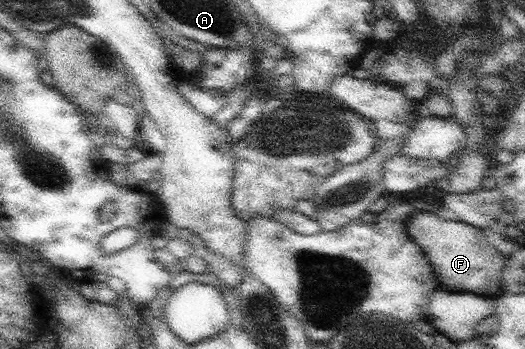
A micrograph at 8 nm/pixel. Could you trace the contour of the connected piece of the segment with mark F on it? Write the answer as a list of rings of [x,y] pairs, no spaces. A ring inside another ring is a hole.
[[[414,212],[406,222],[409,237],[422,248],[432,265],[435,277],[451,292],[497,296],[504,292],[501,273],[505,255],[485,237],[477,226],[462,221],[447,220],[438,212]]]

